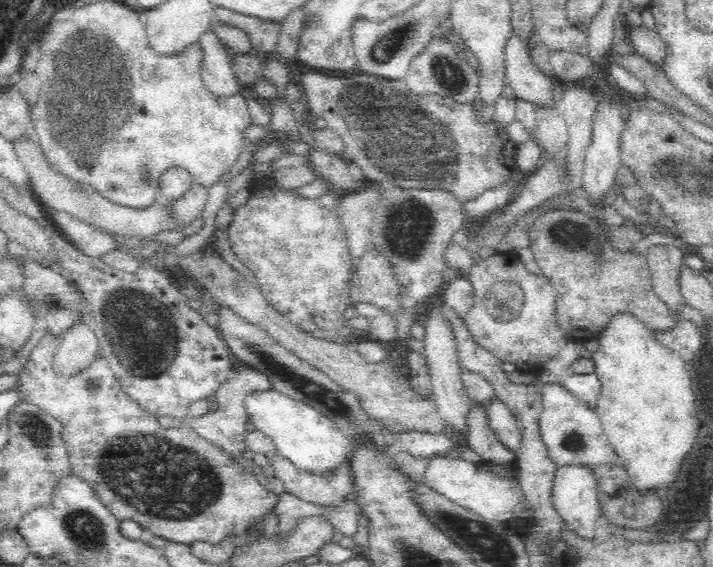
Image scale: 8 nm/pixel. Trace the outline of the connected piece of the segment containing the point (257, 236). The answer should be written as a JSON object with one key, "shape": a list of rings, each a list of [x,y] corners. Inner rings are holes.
{"shape":[[[272,188],[272,192],[264,196],[254,196],[244,208],[238,208],[238,214],[228,228],[228,240],[232,246],[232,252],[238,256],[238,260],[254,272],[258,278],[258,288],[268,298],[268,302],[288,316],[294,324],[306,328],[316,338],[334,340],[334,342],[348,342],[356,344],[362,338],[356,330],[352,330],[352,316],[350,312],[344,312],[348,306],[348,246],[344,246],[344,238],[340,238],[340,228],[336,222],[332,222],[332,212],[320,208],[312,200],[302,200],[288,196],[286,192],[280,192]]]}

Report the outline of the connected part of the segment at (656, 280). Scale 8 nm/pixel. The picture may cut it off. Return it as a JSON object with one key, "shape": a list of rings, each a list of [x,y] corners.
{"shape":[[[654,244],[646,252],[646,262],[650,266],[652,284],[656,294],[676,312],[682,314],[686,308],[686,300],[678,290],[678,274],[684,266],[684,256],[688,252],[684,248],[676,248],[670,244]]]}

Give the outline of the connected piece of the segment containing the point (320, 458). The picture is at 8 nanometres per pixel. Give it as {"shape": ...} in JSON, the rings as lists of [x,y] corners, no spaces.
{"shape":[[[254,390],[244,394],[244,410],[250,418],[250,428],[264,432],[278,446],[278,454],[286,456],[302,470],[334,468],[348,460],[354,452],[352,444],[332,426],[332,422],[314,406],[294,400],[282,390]]]}

